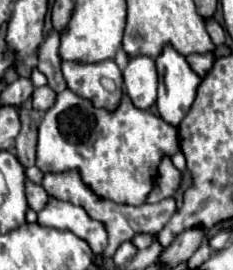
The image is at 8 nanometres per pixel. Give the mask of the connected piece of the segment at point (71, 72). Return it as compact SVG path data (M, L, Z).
M113 60L79 64L79 62L63 62L61 64L63 78L75 94L93 102L93 106L115 110L121 98L121 70Z

